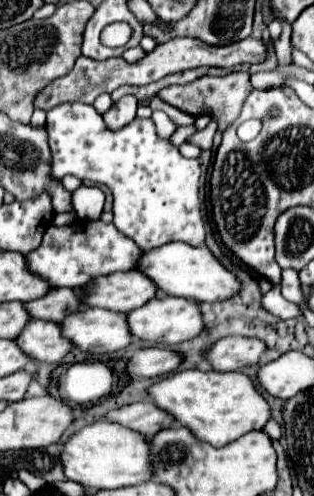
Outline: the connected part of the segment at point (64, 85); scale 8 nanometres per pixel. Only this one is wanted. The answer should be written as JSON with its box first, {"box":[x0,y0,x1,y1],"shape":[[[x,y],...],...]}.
{"box":[34,38,268,110],"shape":[[[176,38],[176,40],[170,40],[170,42],[156,46],[152,52],[148,52],[142,60],[138,60],[134,64],[128,64],[124,58],[92,60],[92,58],[80,56],[76,60],[74,68],[66,76],[52,80],[52,84],[48,84],[46,88],[42,88],[36,94],[34,108],[48,110],[48,108],[54,108],[56,104],[64,104],[64,102],[94,104],[94,100],[100,94],[112,94],[118,86],[124,86],[124,84],[144,86],[144,84],[160,80],[168,74],[184,72],[184,70],[198,68],[198,66],[230,68],[230,66],[238,66],[238,64],[258,64],[260,60],[266,60],[266,54],[268,54],[266,44],[262,40],[254,40],[254,38],[244,38],[244,40],[228,44],[228,46],[212,46],[212,44],[204,44],[202,40],[196,40],[196,38]]]}

